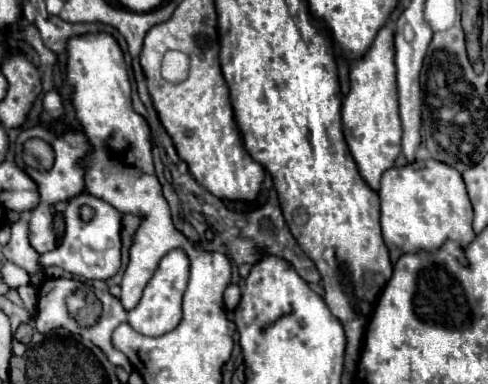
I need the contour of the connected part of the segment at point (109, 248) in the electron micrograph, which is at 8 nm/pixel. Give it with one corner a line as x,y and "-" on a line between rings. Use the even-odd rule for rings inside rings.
82,191
80,195
72,197
68,201
68,207
64,211
64,221
66,221
66,233
62,243
50,251
44,253
40,259
40,265
46,269
50,265
58,265
64,271
72,273
72,275
80,275
84,279
100,279
100,281
108,281
110,277
114,277
120,271
120,253
122,253
122,213
116,211
112,205
108,205
106,201
102,201
100,197
90,195
88,191
-
82,205
90,205
96,211
96,217
88,223
84,223
78,215

